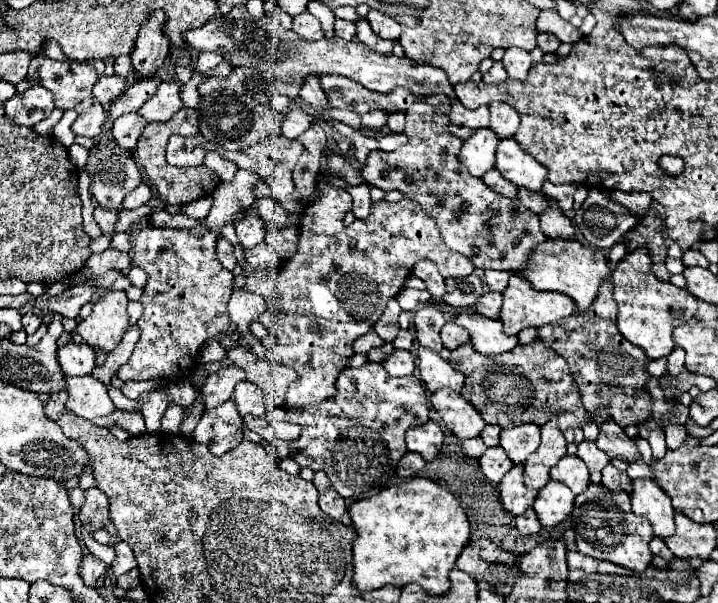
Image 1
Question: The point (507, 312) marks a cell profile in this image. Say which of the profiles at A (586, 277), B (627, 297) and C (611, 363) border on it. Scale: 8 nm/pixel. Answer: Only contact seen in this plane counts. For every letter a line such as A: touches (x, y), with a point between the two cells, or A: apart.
A: touches (547, 290)
B: apart
C: touches (556, 319)

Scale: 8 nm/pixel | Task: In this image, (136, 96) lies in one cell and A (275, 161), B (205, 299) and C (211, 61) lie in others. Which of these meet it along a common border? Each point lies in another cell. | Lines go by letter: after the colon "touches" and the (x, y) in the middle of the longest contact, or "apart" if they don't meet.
A: apart
B: apart
C: apart

